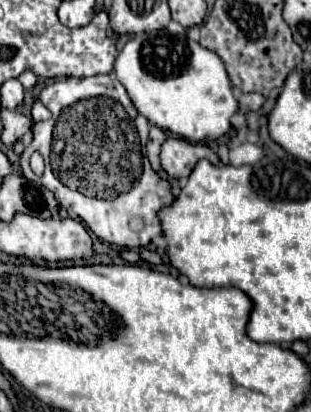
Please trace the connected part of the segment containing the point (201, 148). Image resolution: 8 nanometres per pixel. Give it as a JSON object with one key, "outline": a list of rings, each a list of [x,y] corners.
{"outline":[[[169,137],[161,145],[161,167],[169,177],[189,177],[199,159],[209,159],[213,165],[219,163],[217,153],[205,143],[191,143],[187,139]]]}

